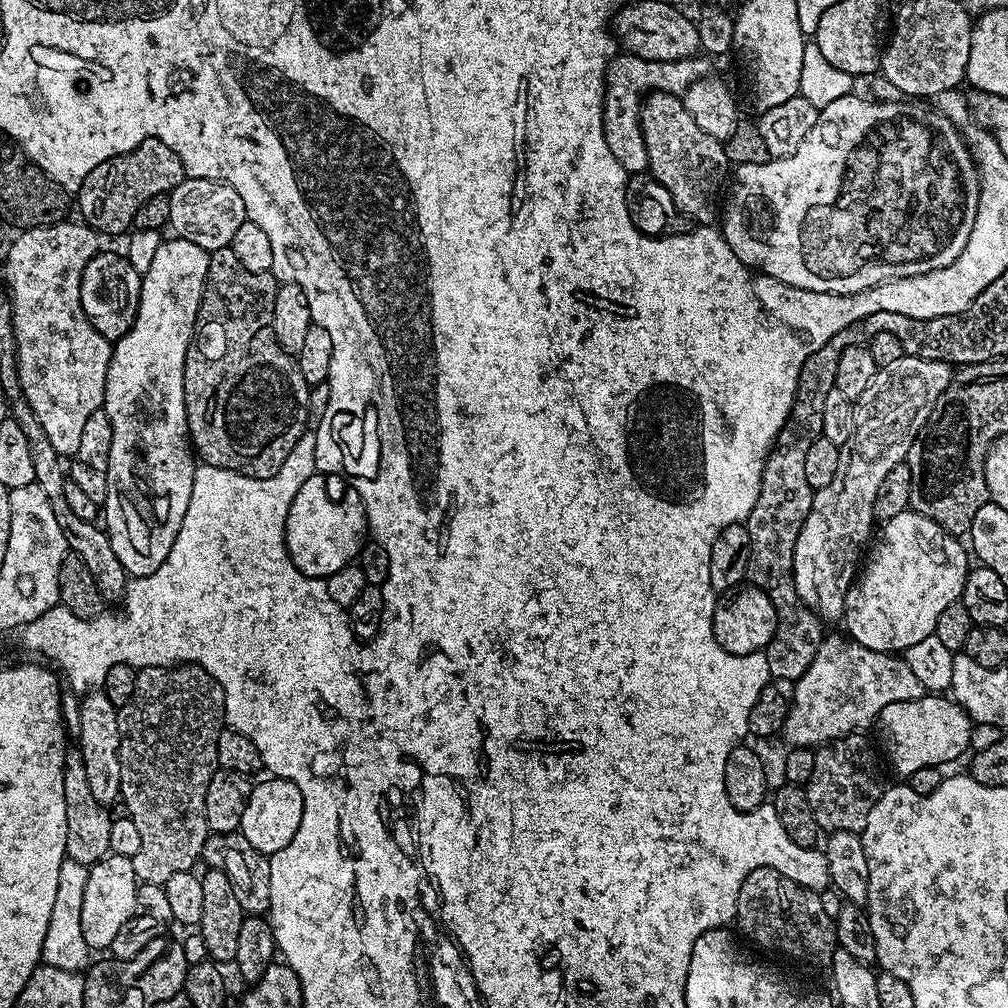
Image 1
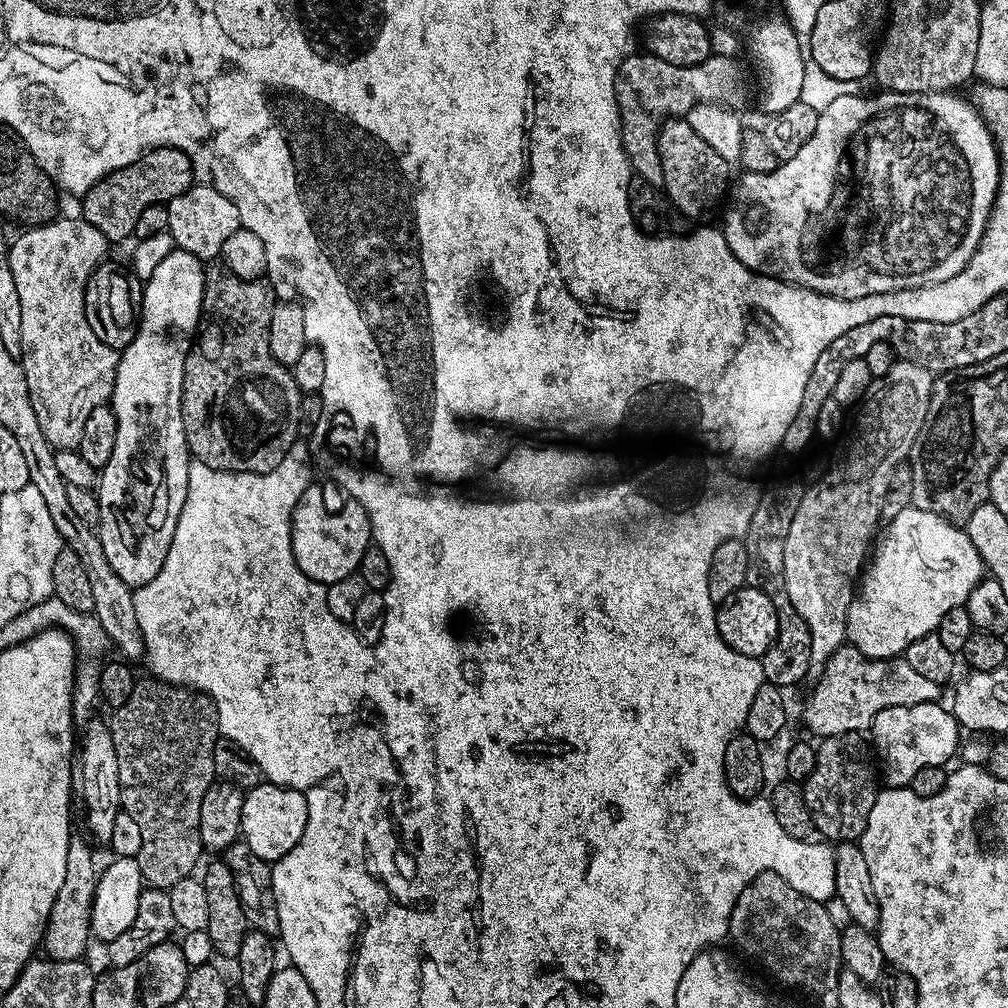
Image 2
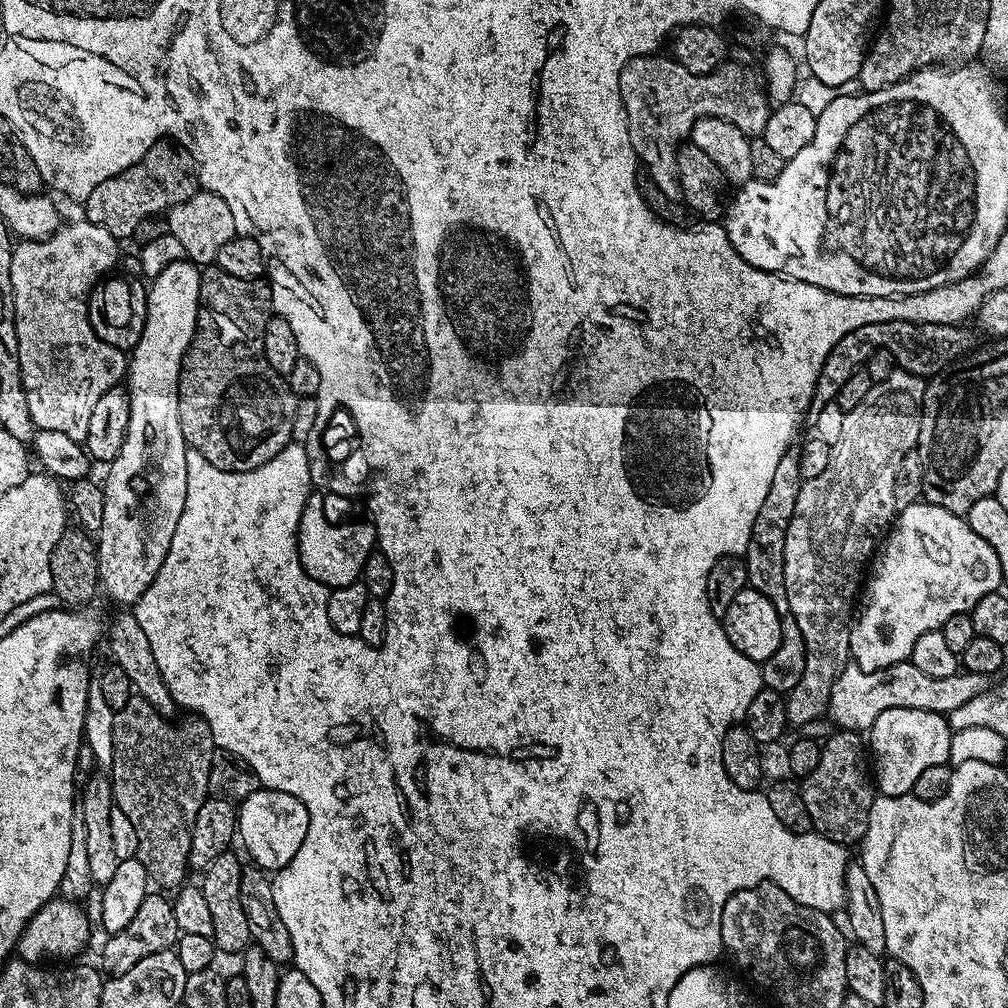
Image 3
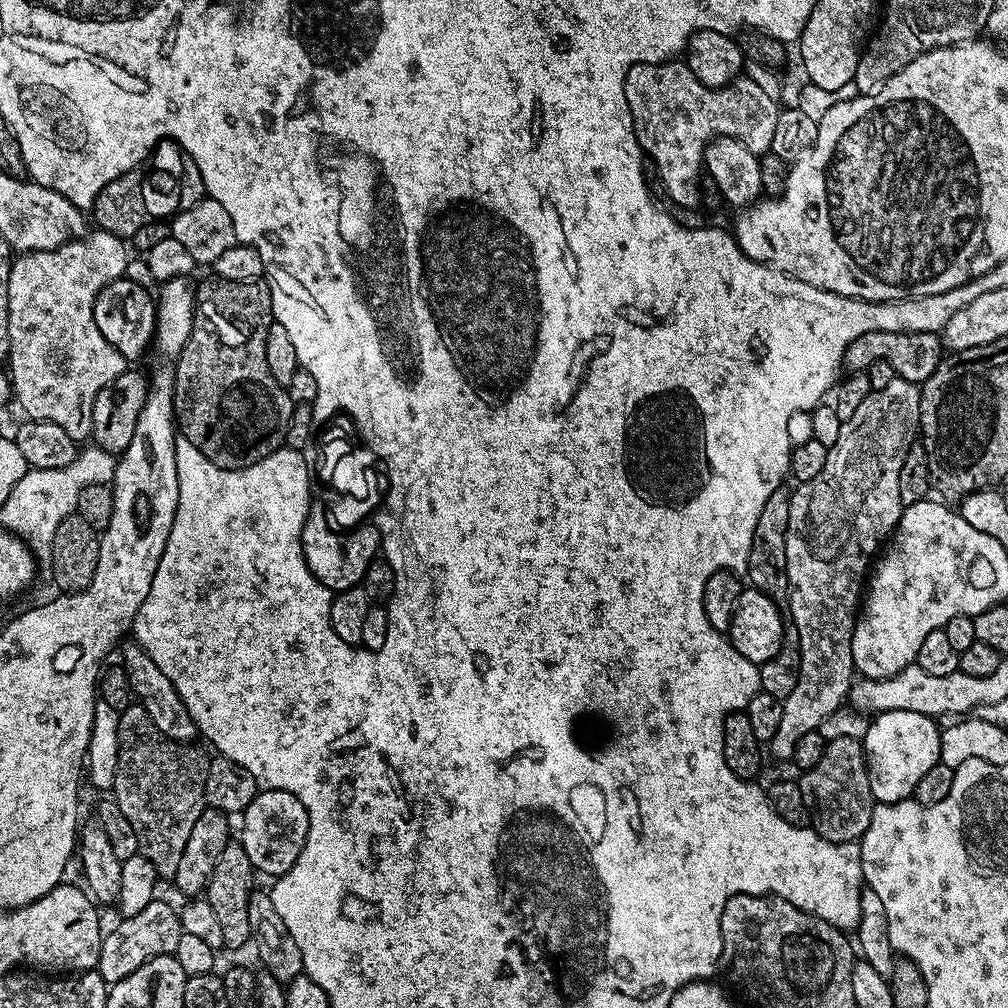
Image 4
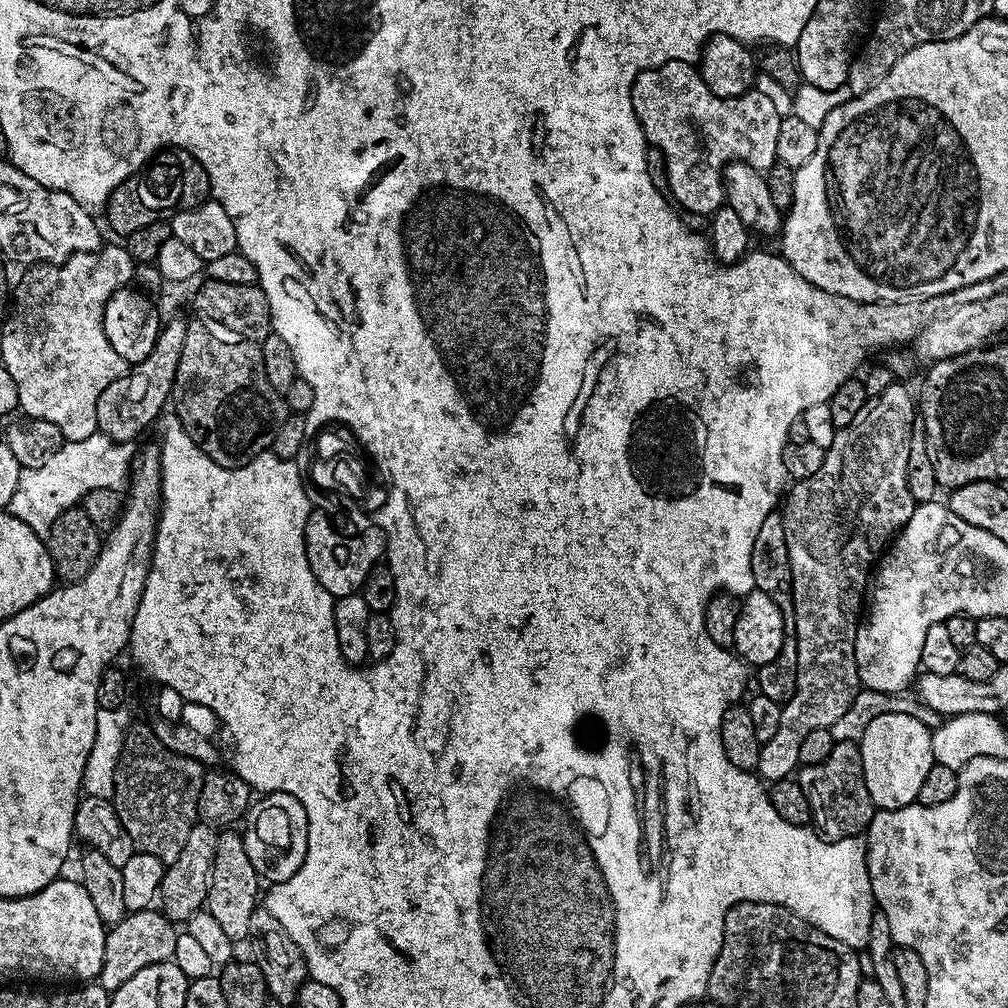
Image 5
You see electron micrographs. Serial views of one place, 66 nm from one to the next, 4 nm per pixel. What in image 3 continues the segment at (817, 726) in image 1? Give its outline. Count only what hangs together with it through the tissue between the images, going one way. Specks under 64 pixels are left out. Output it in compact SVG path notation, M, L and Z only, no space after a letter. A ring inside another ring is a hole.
M850 662L834 682L827 715L832 716L837 729L863 733L871 729L872 723L878 718L878 714L882 714L882 710L909 708L947 714L958 710L958 706L970 702L970 698L982 694L988 687L989 677L973 672L961 671L950 678L930 678L930 674L922 674L922 670L918 670L918 666L910 662L892 664L888 668L873 672L862 670Z

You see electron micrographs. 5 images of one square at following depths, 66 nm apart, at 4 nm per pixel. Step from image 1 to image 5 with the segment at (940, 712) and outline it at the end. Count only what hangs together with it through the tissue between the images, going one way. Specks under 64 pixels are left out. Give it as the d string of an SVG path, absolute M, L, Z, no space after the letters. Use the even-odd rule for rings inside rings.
M880 712L864 728L864 733L858 736L860 753L862 754L862 774L866 774L866 790L870 790L870 798L873 805L880 810L894 810L895 808L905 808L907 804L915 804L918 798L918 790L922 787L922 781L926 779L926 774L930 774L930 766L936 763L934 750L932 749L933 729L927 728L916 716L911 716L908 712Z

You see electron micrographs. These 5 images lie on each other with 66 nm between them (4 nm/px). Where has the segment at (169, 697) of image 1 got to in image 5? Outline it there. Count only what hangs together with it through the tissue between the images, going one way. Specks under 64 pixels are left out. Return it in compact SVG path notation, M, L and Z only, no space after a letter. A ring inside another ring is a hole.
M147 723L136 724L124 733L122 750L116 763L116 794L114 803L116 813L132 840L133 849L154 854L165 866L174 862L178 854L182 854L182 846L186 846L186 838L190 838L190 830L198 822L198 794L202 794L202 782L206 775L205 765L194 758L186 758L182 754L174 754L174 750L166 750L162 742L158 742Z

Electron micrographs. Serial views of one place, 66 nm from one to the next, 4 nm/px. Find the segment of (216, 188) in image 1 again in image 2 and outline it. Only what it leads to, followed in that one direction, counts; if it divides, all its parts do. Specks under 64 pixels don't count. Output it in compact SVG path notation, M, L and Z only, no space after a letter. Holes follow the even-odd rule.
M193 183L178 198L168 201L168 232L174 238L176 247L194 254L200 260L212 262L219 257L226 238L234 234L242 225L240 211L226 194L222 194L211 184Z

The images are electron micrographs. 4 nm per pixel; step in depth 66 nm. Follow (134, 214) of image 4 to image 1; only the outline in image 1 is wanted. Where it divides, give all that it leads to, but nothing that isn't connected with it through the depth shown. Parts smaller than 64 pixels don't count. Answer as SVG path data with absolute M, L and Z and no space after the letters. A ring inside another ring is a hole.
M150 138L134 150L110 158L102 162L102 166L94 166L94 170L86 174L82 186L74 194L74 204L80 207L79 219L89 224L97 234L123 237L132 228L134 214L138 214L138 206L142 206L142 202L167 196L184 179L184 167L178 154L174 154L166 142Z

